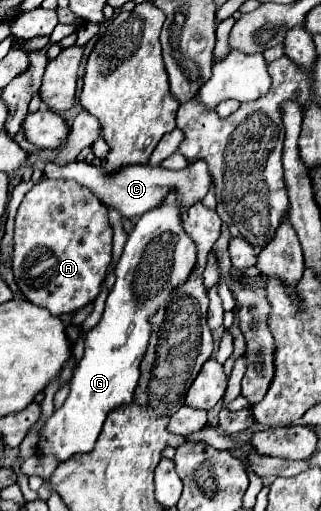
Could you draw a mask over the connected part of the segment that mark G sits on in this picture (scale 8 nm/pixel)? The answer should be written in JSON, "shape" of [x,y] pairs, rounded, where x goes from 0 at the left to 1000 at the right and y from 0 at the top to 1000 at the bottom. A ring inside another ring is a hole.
{"shape":[[[545,370],[526,374],[514,382],[514,389],[502,393],[502,401],[445,417],[427,429],[414,452],[402,456],[389,487],[377,495],[377,507],[358,523],[364,550],[333,577],[315,628],[290,644],[277,644],[265,656],[265,691],[259,691],[259,703],[246,706],[246,714],[234,718],[234,730],[221,738],[215,777],[196,789],[196,796],[178,800],[153,816],[153,824],[140,828],[128,855],[121,855],[121,867],[115,867],[121,886],[171,890],[184,902],[202,902],[240,886],[277,886],[290,879],[308,847],[315,847],[327,816],[358,796],[383,796],[383,793],[402,793],[414,785],[414,769],[427,761],[433,734],[439,734],[433,714],[439,714],[445,695],[458,691],[464,663],[470,663],[470,628],[464,624],[495,609],[502,597],[520,597],[533,585],[533,573],[589,546],[589,538],[607,523],[607,511],[614,511],[614,479],[570,448],[570,429],[564,429],[570,409],[558,401],[551,378],[558,374],[545,374]]]}

